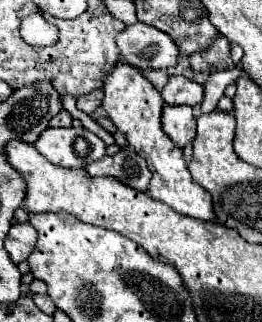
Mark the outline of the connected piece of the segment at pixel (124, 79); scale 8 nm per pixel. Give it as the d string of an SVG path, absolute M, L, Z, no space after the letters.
M118 63L114 71L104 79L104 101L102 101L104 111L116 125L120 133L124 133L128 145L150 163L152 171L152 181L148 185L148 195L164 201L172 209L176 209L182 215L202 219L202 221L212 221L216 223L216 215L212 211L212 197L206 189L202 189L190 175L182 149L176 147L170 137L162 131L160 117L162 117L162 95L154 85L142 77L142 73L126 63Z

